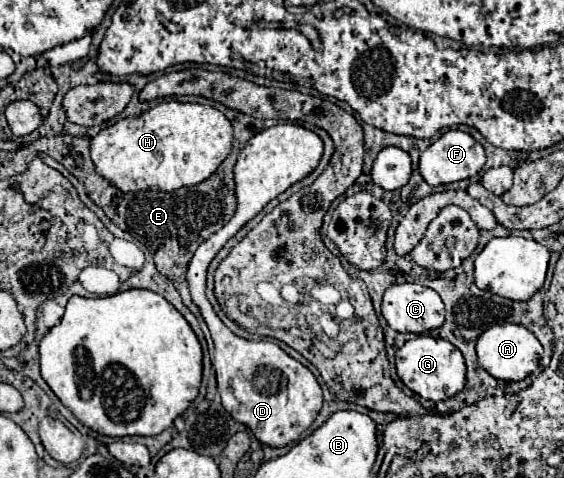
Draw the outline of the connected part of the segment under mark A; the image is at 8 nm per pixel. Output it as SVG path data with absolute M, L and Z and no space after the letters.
M499 324L499 326L491 326L487 328L479 340L477 340L477 358L479 364L497 380L505 380L505 382L513 382L513 380L523 380L527 378L533 370L537 370L539 366L539 354L543 352L543 346L539 344L539 340L533 336L533 332L529 332L523 326L517 324Z

